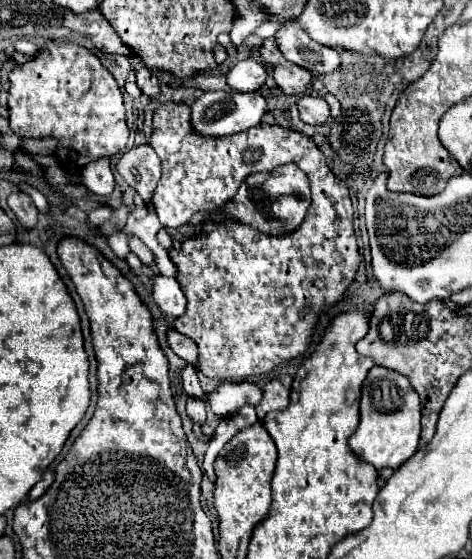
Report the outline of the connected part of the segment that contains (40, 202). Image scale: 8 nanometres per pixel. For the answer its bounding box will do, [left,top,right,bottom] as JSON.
[20,184,48,213]

